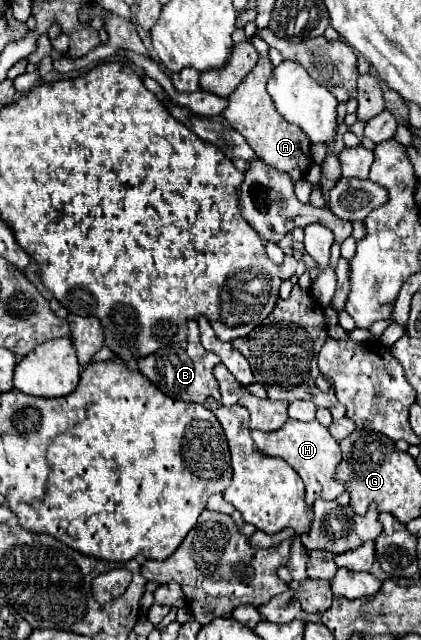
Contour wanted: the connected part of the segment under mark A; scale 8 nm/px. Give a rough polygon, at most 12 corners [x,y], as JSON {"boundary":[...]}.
{"boundary":[[260,56],[222,116],[268,166],[292,180],[312,166],[310,140],[272,104],[274,66]]}

